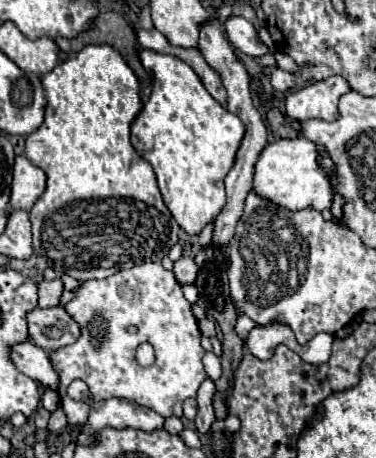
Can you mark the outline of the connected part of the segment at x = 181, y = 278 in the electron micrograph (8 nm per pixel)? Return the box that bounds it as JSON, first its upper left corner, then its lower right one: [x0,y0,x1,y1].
[173,257,199,285]

